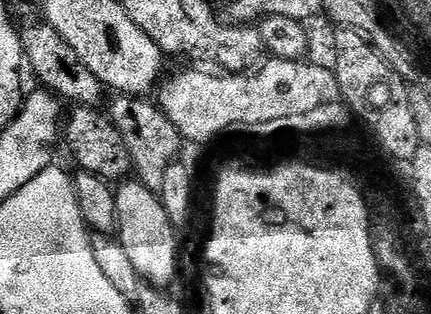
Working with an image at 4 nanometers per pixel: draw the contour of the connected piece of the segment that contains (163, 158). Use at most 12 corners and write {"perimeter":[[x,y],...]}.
{"perimeter":[[113,97],[106,110],[131,169],[159,191],[182,147],[155,101]]}

